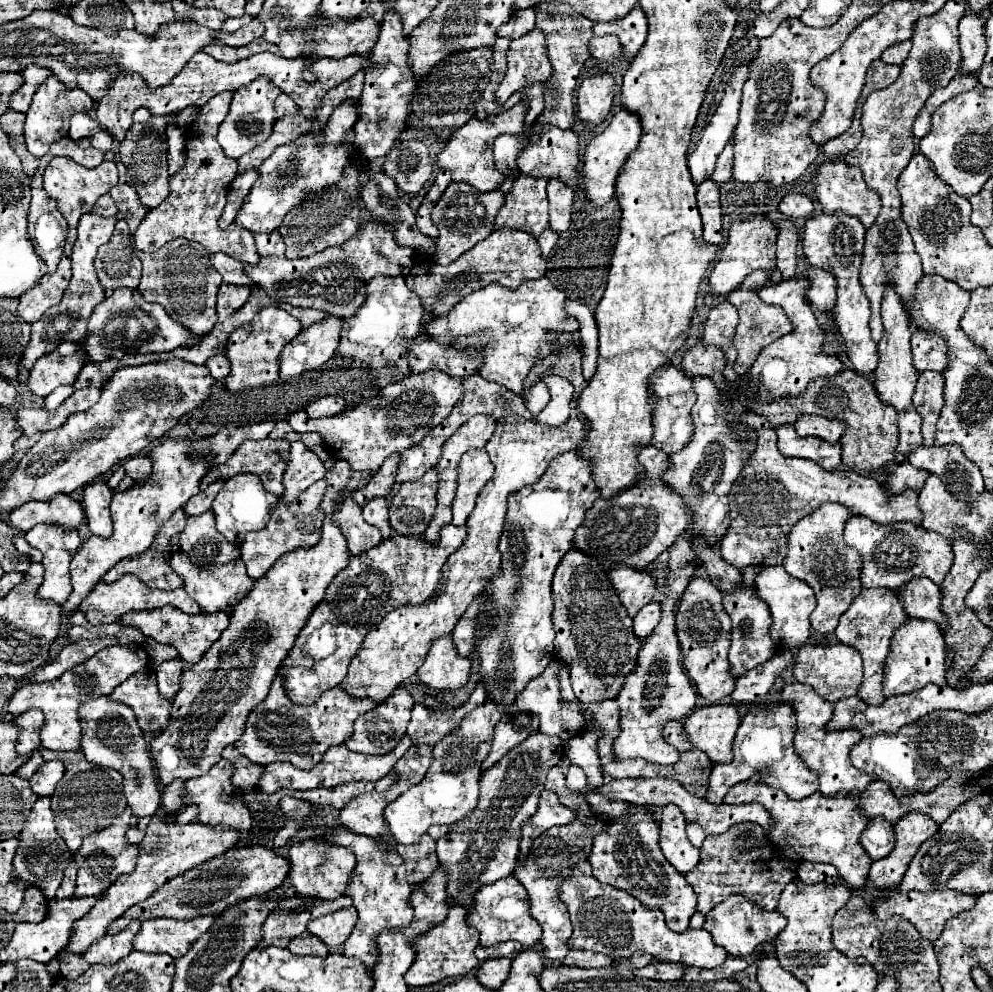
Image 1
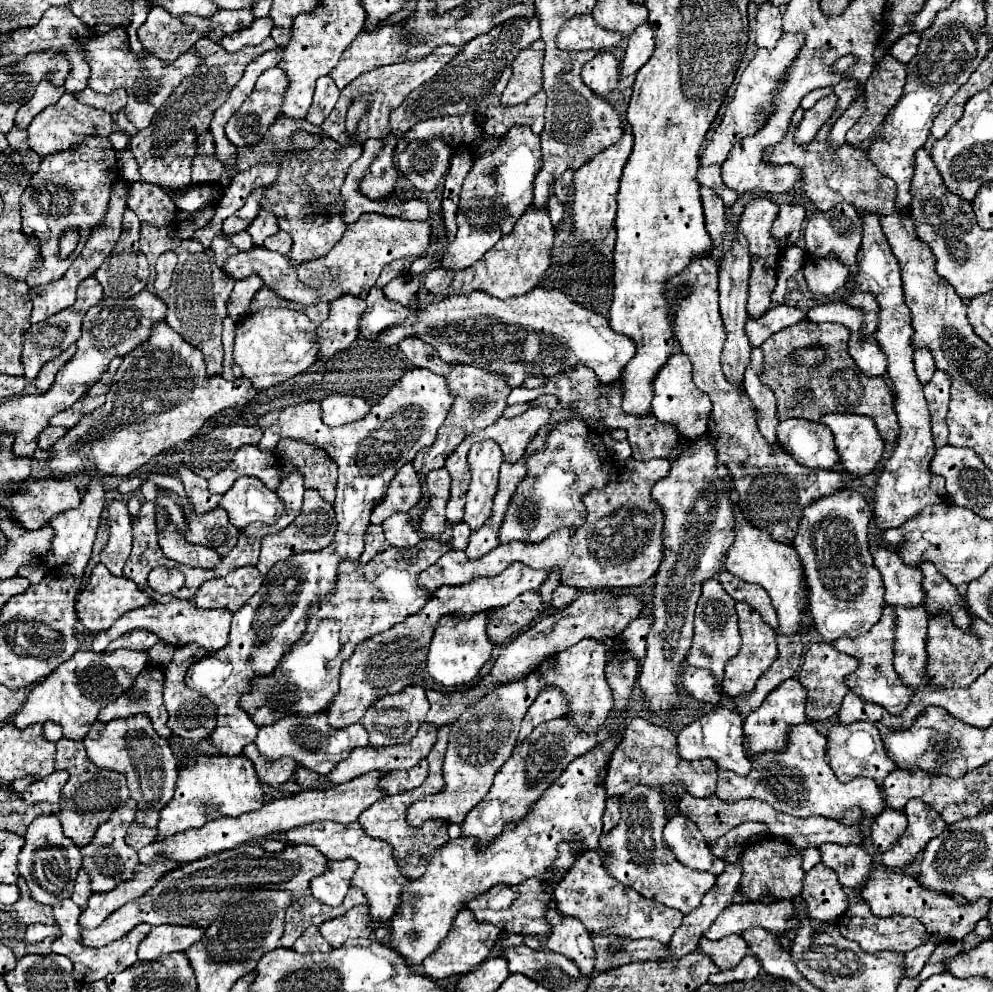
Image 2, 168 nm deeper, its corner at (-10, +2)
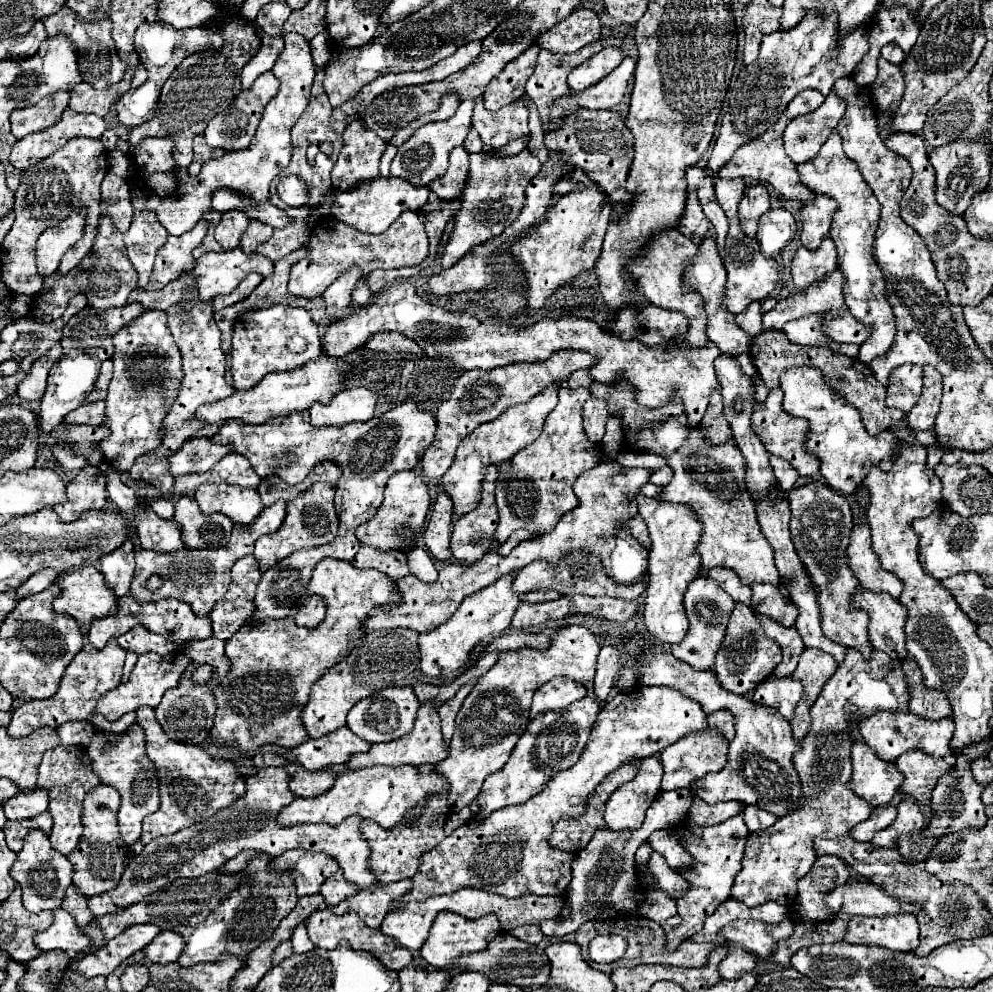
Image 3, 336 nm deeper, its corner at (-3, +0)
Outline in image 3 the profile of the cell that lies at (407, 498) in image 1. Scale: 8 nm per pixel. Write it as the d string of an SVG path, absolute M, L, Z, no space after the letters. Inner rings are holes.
M437 493L437 499L433 503L431 519L425 529L425 545L431 551L433 557L439 561L447 561L451 557L451 517L453 517L453 505L447 493Z

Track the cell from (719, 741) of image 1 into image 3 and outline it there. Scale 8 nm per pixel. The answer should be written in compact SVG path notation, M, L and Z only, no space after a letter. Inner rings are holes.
M707 727L697 733L687 733L679 741L675 741L673 745L665 747L661 753L661 763L663 763L661 789L671 791L671 789L689 787L689 783L693 779L699 779L709 771L721 771L727 763L727 757L729 757L729 741L725 739L725 735L717 733L717 729Z

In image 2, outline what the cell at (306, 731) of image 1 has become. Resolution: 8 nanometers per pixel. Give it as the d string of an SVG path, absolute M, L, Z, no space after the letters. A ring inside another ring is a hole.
M318 713L312 717L302 717L302 715L286 715L274 725L260 727L256 745L262 755L268 759L280 759L280 757L292 757L306 769L312 769L320 775L328 775L340 761L344 761L352 749L356 747L366 747L368 745L368 735L366 729L356 723L350 727L334 729L326 721L326 713Z

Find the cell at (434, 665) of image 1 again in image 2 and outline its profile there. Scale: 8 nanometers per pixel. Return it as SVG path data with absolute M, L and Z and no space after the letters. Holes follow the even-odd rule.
M488 611L476 613L468 619L462 619L458 615L446 615L438 621L426 661L426 671L434 677L434 681L446 687L458 687L478 677L482 665L490 659L494 647L494 643L486 635L486 625L488 625Z

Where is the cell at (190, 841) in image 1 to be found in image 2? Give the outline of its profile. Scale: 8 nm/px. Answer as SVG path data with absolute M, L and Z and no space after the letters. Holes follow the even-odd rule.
M366 773L360 775L348 783L342 785L334 785L334 787L318 787L318 789L308 789L308 791L300 791L292 797L282 797L276 801L268 801L264 803L262 809L240 815L240 817L222 817L216 821L206 823L200 829L188 829L184 833L172 835L164 841L158 843L150 843L144 849L138 851L138 859L140 863L150 863L158 851L166 851L166 857L178 863L190 863L196 859L202 859L210 853L218 853L224 849L232 849L240 843L252 841L254 837L266 837L270 833L284 833L290 831L294 827L306 825L306 823L314 823L314 821L324 821L324 819L332 819L336 823L352 823L360 817L360 813L370 807L372 803L376 803L378 799L384 797L384 791L380 791L380 779L386 773Z

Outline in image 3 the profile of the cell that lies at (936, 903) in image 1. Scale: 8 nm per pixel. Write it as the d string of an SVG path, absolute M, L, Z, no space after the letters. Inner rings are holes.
M853 881L835 887L827 897L827 905L833 909L833 915L847 913L883 917L895 913L921 913L917 903L903 903L891 897L881 885L875 885L873 881Z

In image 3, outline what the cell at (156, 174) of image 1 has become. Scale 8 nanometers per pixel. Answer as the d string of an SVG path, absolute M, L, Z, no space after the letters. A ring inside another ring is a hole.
M231 15L229 21L227 19L219 21L217 27L223 29L223 35L225 35L223 47L193 53L193 55L185 57L183 63L173 71L171 79L165 81L155 115L149 121L145 121L143 125L133 127L129 133L129 145L133 145L133 147L149 137L171 139L175 145L175 149L173 149L175 169L183 169L183 167L191 165L193 137L203 133L205 125L217 113L225 111L229 107L229 103L237 97L237 85L241 85L241 81L239 81L241 69L243 69L245 61L249 61L249 57L253 57L253 53L257 53L257 49L261 47L261 39L257 37L253 25L237 15Z

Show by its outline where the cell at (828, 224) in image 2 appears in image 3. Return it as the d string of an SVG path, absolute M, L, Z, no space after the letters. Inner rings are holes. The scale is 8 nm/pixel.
M817 195L815 203L805 205L801 209L801 243L815 251L825 237L829 237L833 215L829 213L829 201L833 201L829 195Z

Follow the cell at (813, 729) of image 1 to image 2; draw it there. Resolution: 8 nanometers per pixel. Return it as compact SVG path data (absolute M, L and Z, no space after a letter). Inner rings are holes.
M857 722L851 725L832 725L830 733L828 733L828 753L826 753L826 759L832 767L832 771L836 773L836 777L842 781L842 783L848 783L852 781L854 777L868 777L868 779L874 779L884 795L884 779L890 771L896 769L896 763L886 755L884 751L884 745L882 745L882 739L880 739L880 733L874 729L874 724L870 722Z

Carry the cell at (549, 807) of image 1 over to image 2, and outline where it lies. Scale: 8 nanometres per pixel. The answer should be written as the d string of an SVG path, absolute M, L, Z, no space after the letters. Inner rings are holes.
M610 735L606 741L602 741L598 747L592 751L584 753L582 757L574 759L566 771L544 791L544 795L528 809L526 817L520 821L514 821L510 825L504 825L502 835L498 835L490 845L478 849L476 841L472 837L458 837L450 839L446 845L434 851L424 875L416 881L408 881L404 885L404 891L400 891L400 907L396 907L396 917L390 919L390 929L392 929L392 949L398 951L410 965L420 965L430 953L436 951L438 943L446 937L446 933L452 927L452 921L456 913L464 907L466 901L472 897L488 891L496 883L504 885L518 885L530 877L538 877L542 881L556 881L554 877L554 861L558 855L558 845L560 841L576 841L580 839L582 853L584 851L596 851L598 849L598 837L602 833L602 813L606 805L606 789L604 789L604 773L612 757L612 749L618 747L618 737Z

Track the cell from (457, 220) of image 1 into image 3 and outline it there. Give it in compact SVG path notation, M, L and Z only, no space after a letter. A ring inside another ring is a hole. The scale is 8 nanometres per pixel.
M527 148L509 157L487 155L485 149L479 153L471 153L467 183L461 193L461 207L453 217L455 227L441 257L443 269L451 269L467 251L471 251L475 245L485 243L491 237L501 235L517 219L525 205L525 187L540 169L539 159Z

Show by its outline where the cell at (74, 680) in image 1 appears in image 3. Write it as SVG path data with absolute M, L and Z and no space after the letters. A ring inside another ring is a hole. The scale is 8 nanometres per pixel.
M109 641L109 645L105 645L105 649L93 649L93 645L83 645L81 653L77 653L77 657L73 657L73 661L69 663L69 669L65 669L65 677L61 679L61 685L57 689L57 693L49 699L33 699L33 701L25 701L21 703L17 709L13 709L13 717L11 723L7 727L9 737L25 737L31 731L39 729L39 727L59 727L67 721L87 721L99 701L101 695L105 695L107 691L115 689L117 685L121 685L121 675L123 675L123 663L125 663L125 649L121 649L117 645L117 641Z

